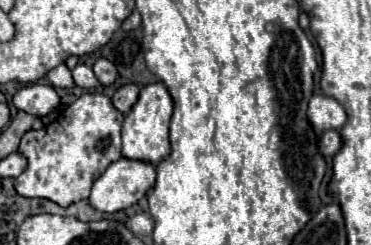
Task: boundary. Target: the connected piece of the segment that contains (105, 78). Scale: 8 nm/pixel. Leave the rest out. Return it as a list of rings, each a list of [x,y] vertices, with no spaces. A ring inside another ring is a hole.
[[[98,58],[98,60],[94,62],[92,70],[94,70],[96,78],[98,78],[104,86],[110,86],[110,84],[116,80],[116,66],[114,66],[110,60],[106,60],[106,58]]]

